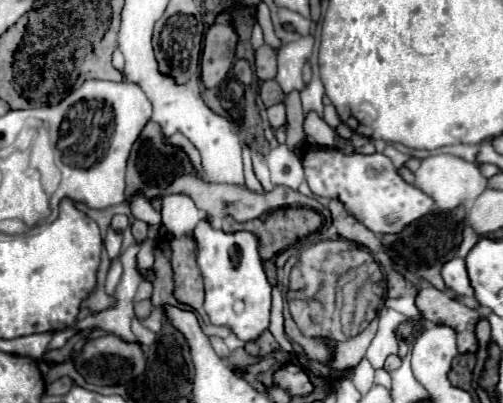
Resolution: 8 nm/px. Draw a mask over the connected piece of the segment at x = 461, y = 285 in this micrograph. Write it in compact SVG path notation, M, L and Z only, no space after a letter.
M453 257L441 267L441 277L445 285L455 291L457 295L473 295L473 289L469 285L469 277L465 271L465 261L461 257Z

